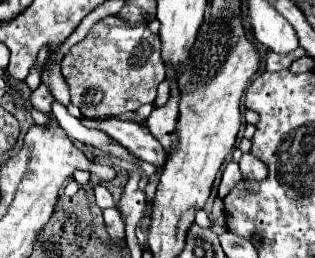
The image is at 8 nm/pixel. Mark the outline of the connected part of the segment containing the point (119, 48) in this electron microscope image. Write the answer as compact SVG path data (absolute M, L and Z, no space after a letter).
M118 17L100 19L92 25L88 35L70 47L62 59L62 75L70 89L70 99L80 107L86 119L116 117L126 111L152 103L156 87L166 79L166 69L160 59L158 37L146 25L126 25Z

